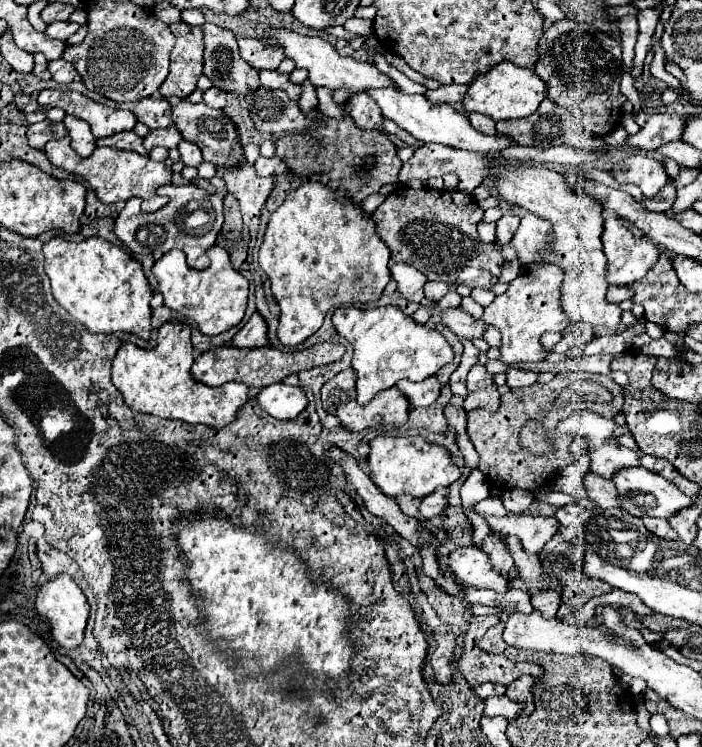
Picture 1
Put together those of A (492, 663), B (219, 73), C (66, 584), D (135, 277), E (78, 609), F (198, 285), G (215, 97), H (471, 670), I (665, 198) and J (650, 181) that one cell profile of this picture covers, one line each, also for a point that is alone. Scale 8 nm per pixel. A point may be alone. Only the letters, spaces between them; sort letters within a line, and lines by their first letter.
A H
B
C E
D
F
G
I
J

